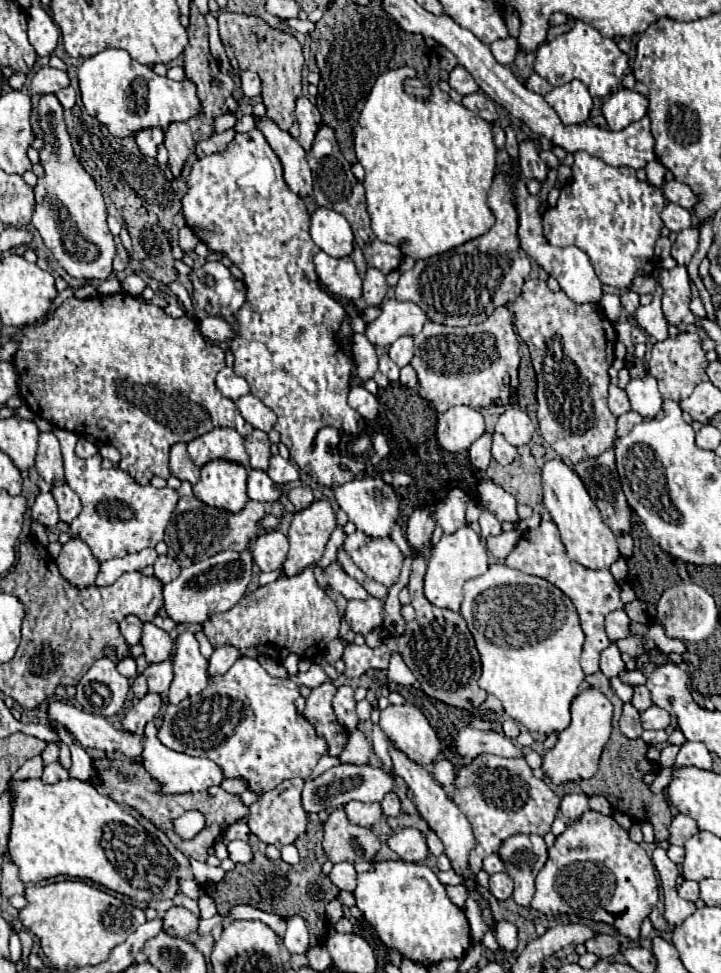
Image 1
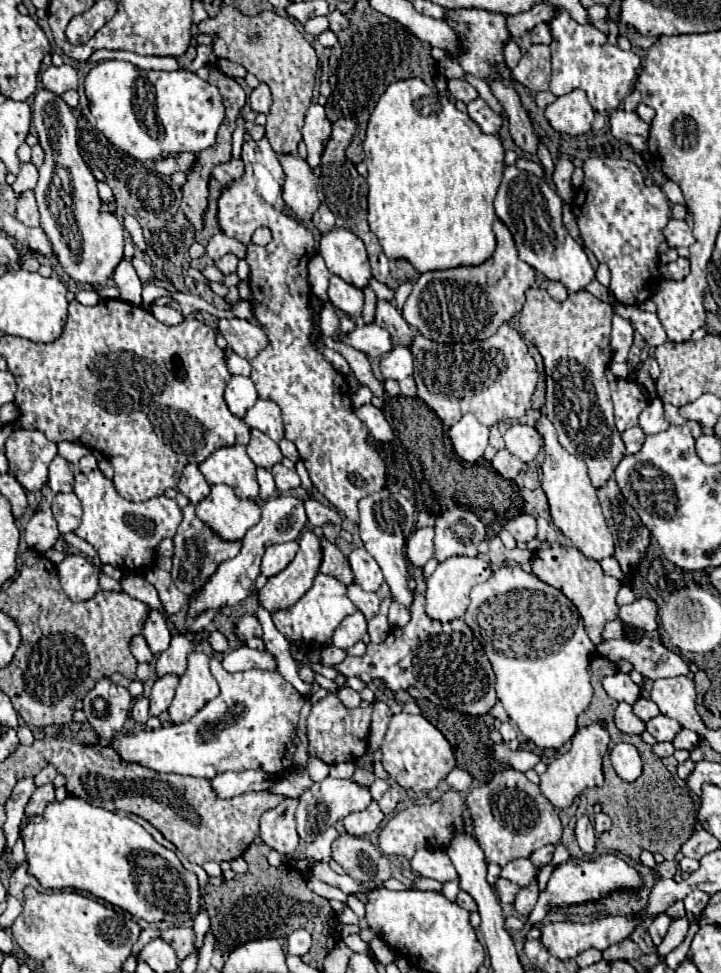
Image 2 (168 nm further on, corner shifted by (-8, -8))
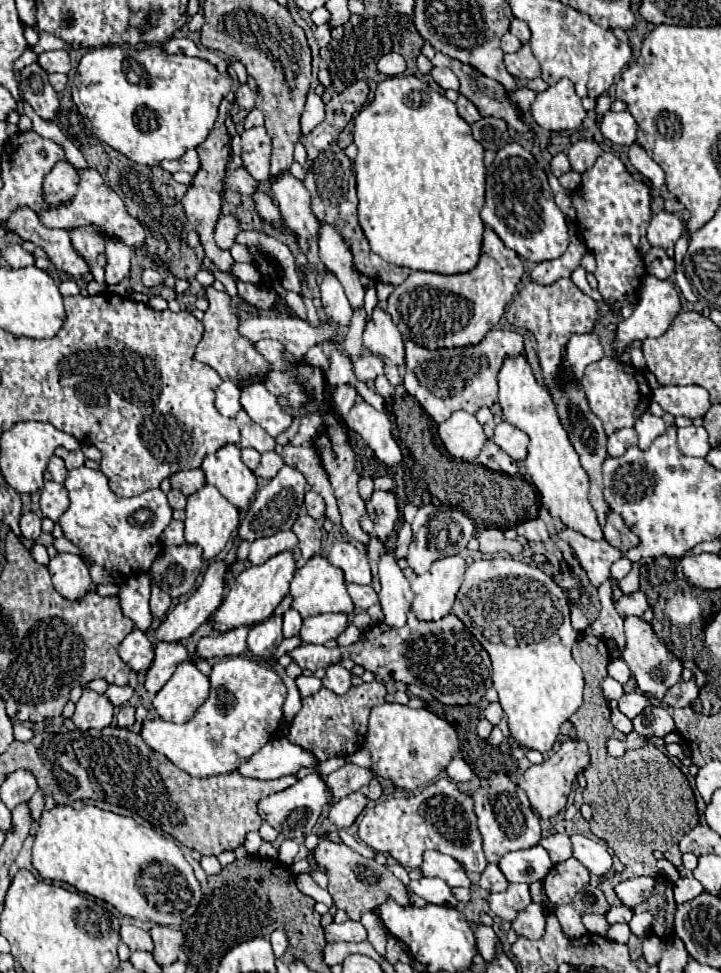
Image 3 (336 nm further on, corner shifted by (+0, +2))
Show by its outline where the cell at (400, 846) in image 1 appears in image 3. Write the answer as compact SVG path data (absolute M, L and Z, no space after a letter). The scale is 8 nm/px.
M424 851L424 861L420 865L424 877L440 877L450 887L470 887L470 879L460 867L460 863L440 851Z

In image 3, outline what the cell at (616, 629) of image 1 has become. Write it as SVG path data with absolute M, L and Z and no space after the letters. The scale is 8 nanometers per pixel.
M572 607L572 627L576 629L576 631L586 631L588 627L590 627L590 623L588 623L588 619L586 619L586 615L578 609L578 607Z

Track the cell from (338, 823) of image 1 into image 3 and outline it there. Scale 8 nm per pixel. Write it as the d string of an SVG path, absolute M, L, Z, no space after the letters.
M320 835L320 843L318 843L318 849L314 851L314 857L320 865L328 869L328 879L330 879L328 891L334 897L334 903L338 905L338 909L344 909L350 919L358 921L362 913L374 911L374 907L384 903L388 897L392 897L394 901L400 901L400 905L410 903L406 885L400 879L396 879L384 865L378 865L374 863L374 859L366 859L358 855L344 843L334 843L328 837Z

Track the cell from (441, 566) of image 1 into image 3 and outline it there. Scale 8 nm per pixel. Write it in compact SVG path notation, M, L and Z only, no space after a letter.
M452 555L434 561L424 575L412 577L410 585L414 591L414 615L422 621L436 621L448 615L462 585L466 567L466 559Z

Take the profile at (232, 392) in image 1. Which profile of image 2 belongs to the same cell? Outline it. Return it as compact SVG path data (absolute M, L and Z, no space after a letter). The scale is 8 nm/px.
M234 375L224 391L224 399L226 399L226 405L232 411L232 415L242 419L244 413L248 411L248 407L252 407L256 403L258 393L256 393L256 387L250 377Z

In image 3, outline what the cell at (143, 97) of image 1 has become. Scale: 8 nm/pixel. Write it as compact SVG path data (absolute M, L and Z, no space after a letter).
M100 47L90 49L78 65L72 99L80 114L90 119L100 141L124 153L140 165L158 165L162 159L180 159L188 149L206 141L214 127L218 105L232 89L230 75L222 75L204 59L186 55L164 55L160 47Z

